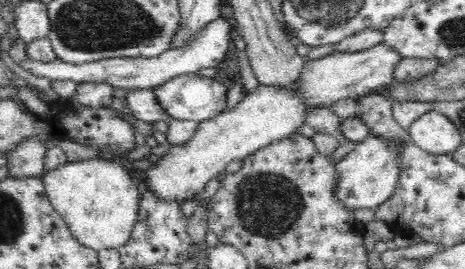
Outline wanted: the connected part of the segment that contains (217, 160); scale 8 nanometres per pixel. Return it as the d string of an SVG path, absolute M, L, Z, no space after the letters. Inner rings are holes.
M383 42L368 50L360 50L356 53L332 53L319 60L306 60L298 78L288 86L258 85L253 89L244 89L242 100L230 108L230 110L199 122L196 132L183 143L171 145L168 154L154 159L154 164L146 171L146 190L161 201L176 201L183 204L186 200L194 198L198 192L206 188L206 184L217 178L218 174L225 170L230 162L244 160L257 150L288 138L298 132L304 124L308 114L314 110L331 108L334 102L342 100L357 100L370 92L378 91L386 85L390 85L392 71L402 58L395 50L388 48Z

